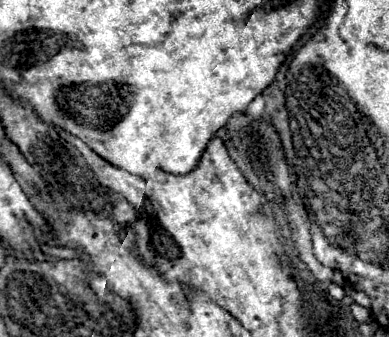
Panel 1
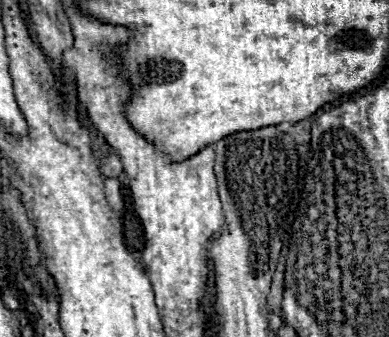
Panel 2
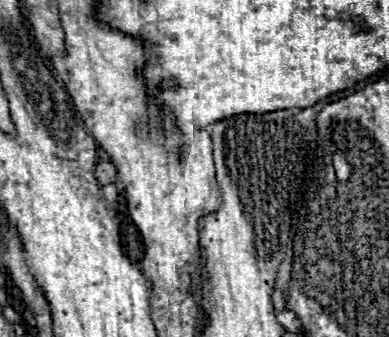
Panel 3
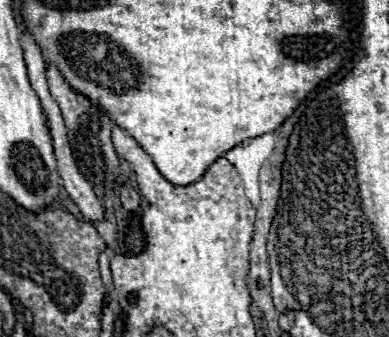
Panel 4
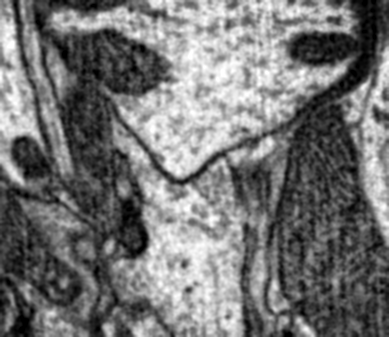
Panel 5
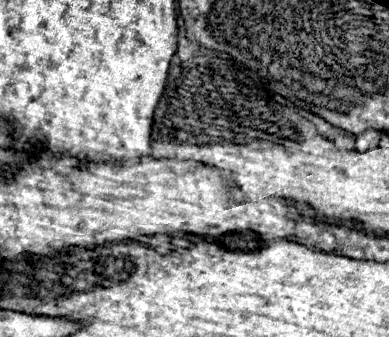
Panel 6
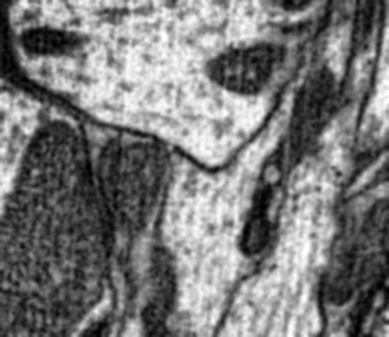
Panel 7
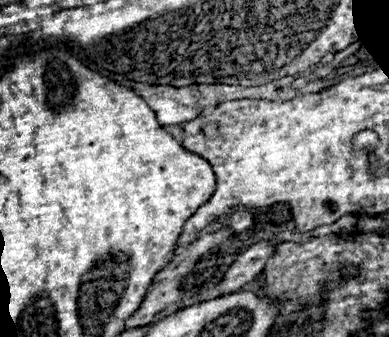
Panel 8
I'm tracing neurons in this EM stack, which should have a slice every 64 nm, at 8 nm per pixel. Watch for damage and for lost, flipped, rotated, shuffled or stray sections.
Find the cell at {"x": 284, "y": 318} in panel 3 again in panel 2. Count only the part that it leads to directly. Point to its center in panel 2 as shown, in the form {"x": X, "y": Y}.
{"x": 286, "y": 334}

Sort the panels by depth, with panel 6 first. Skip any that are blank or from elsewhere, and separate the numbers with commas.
6, 3, 2, 7, 1, 5, 4, 8

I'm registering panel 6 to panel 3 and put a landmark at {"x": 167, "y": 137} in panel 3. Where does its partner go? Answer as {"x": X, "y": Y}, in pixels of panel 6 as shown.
{"x": 131, "y": 180}

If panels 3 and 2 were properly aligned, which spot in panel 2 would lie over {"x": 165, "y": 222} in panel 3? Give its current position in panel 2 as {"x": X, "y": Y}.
{"x": 167, "y": 209}

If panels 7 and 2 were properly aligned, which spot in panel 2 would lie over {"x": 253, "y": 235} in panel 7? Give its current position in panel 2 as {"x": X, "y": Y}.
{"x": 135, "y": 235}

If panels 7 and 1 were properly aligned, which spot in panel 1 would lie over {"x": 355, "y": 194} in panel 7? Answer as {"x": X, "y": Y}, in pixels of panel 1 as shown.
{"x": 48, "y": 258}

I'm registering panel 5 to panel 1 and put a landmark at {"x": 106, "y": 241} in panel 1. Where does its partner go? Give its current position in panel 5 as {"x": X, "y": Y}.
{"x": 92, "y": 196}

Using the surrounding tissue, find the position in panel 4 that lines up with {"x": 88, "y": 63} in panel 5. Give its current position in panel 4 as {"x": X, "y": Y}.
{"x": 85, "y": 66}

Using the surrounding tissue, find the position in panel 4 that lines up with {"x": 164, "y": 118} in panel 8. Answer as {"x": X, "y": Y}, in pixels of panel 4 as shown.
{"x": 249, "y": 147}

